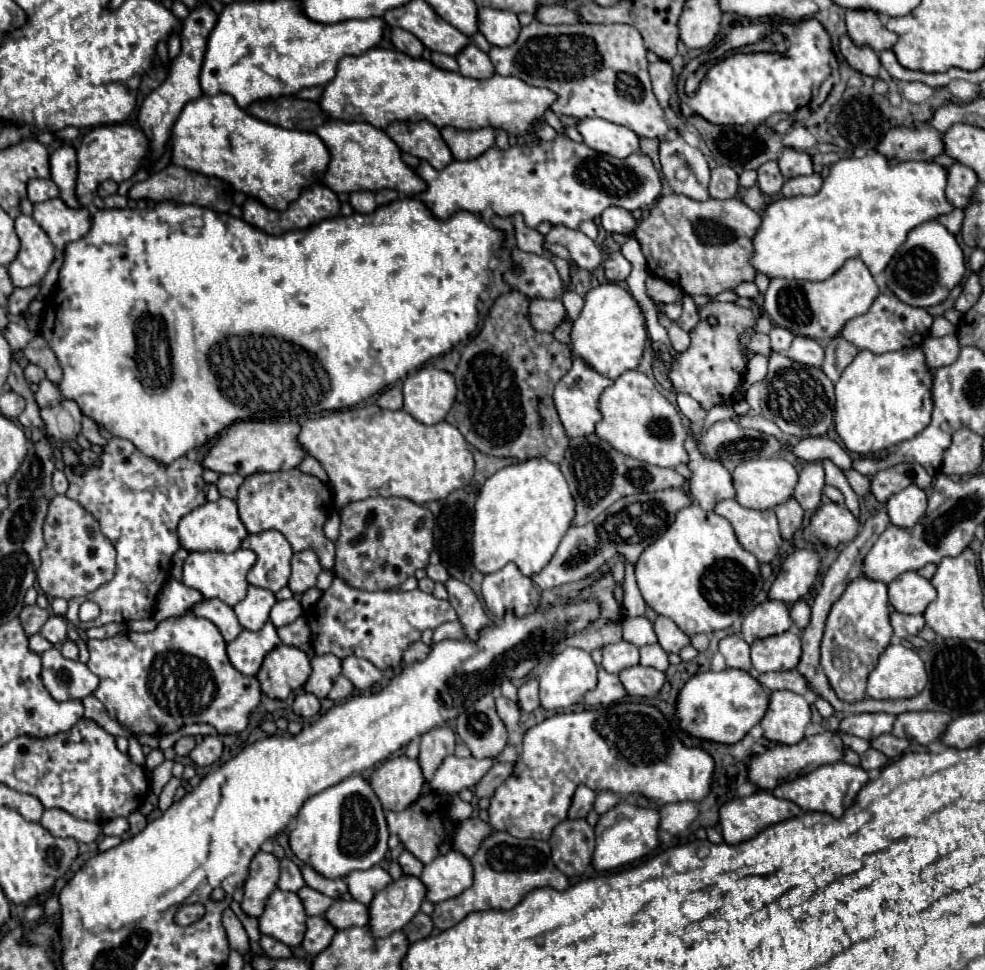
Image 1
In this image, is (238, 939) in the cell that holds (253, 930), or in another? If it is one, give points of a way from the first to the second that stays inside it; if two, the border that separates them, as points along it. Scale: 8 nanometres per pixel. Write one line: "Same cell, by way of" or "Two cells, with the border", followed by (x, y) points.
Two cells, with the border (230, 908), (233, 909), (241, 924), (243, 924), (243, 928), (247, 931), (250, 941)

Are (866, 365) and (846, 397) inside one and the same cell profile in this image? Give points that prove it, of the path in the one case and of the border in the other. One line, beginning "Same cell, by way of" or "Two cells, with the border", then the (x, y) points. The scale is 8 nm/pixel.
Same cell, by way of (861, 383)

